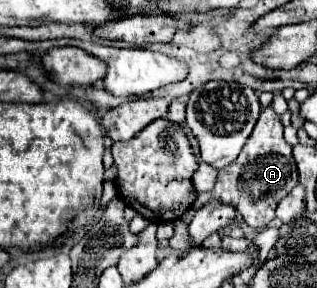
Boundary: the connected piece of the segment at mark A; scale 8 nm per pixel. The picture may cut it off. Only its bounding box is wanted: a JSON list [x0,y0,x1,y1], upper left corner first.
[192,106,298,226]

